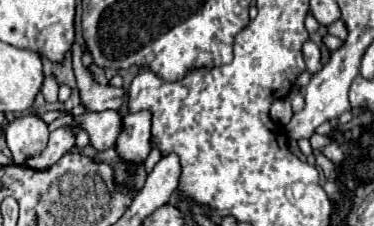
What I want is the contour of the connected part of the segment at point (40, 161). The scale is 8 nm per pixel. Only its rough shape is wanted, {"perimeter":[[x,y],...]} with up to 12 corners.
{"perimeter":[[67,126],[49,134],[47,148],[27,160],[29,168],[47,170],[75,146]]}

